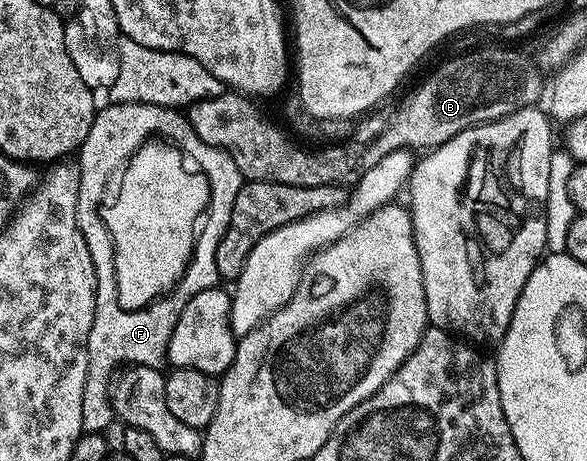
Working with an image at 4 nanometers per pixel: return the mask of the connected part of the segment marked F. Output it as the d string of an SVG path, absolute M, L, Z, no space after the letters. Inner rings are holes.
M108 103L109 106L100 107L88 123L86 132L82 135L83 147L79 150L77 165L81 172L81 192L79 205L85 215L79 219L79 231L85 236L85 244L89 248L89 256L93 256L95 265L95 315L89 328L87 337L87 361L89 373L87 376L88 387L95 388L103 382L103 366L111 366L114 362L127 362L123 364L159 364L167 356L167 345L173 336L173 328L189 300L197 296L197 292L216 289L221 279L217 268L217 248L219 247L219 230L211 230L211 238L205 238L196 232L193 236L193 258L187 261L178 279L160 292L156 297L151 297L139 307L126 308L119 298L117 281L119 273L117 267L117 248L107 233L106 222L100 214L101 204L90 200L91 186L99 185L105 178L107 167L115 167L122 172L128 172L136 150L144 143L148 136L155 130L151 120L159 113L159 126L164 137L173 143L189 159L190 165L203 174L208 180L211 198L203 215L198 221L198 229L215 222L215 226L223 226L223 218L227 218L227 206L233 206L241 185L240 175L237 173L230 156L219 146L205 144L195 134L195 128L186 117L183 118L178 109L160 109L152 103ZM107 142L115 142L107 150Z

